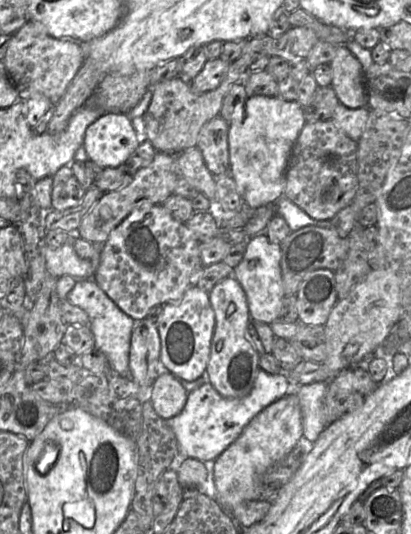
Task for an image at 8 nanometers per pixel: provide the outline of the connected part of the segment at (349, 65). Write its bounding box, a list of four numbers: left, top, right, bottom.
[330,44,367,109]

